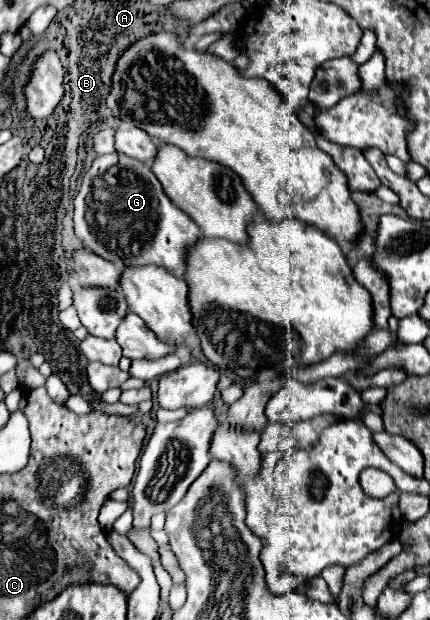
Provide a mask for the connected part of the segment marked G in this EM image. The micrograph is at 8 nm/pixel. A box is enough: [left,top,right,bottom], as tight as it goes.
[74,152,200,278]

